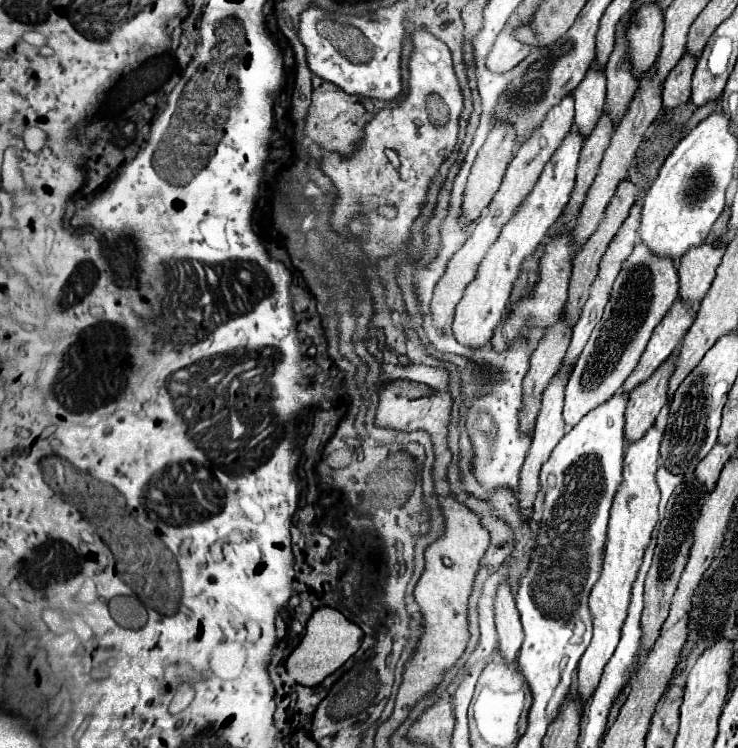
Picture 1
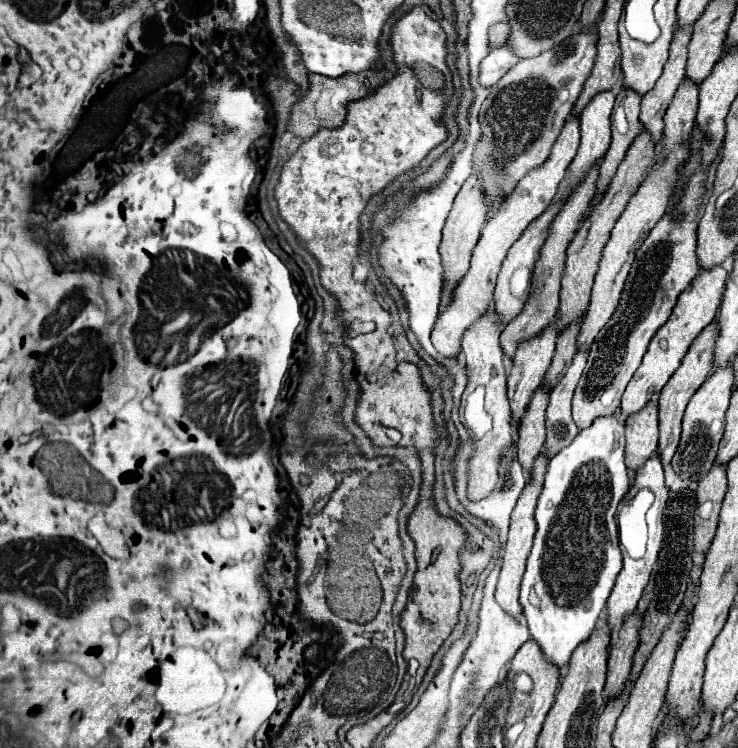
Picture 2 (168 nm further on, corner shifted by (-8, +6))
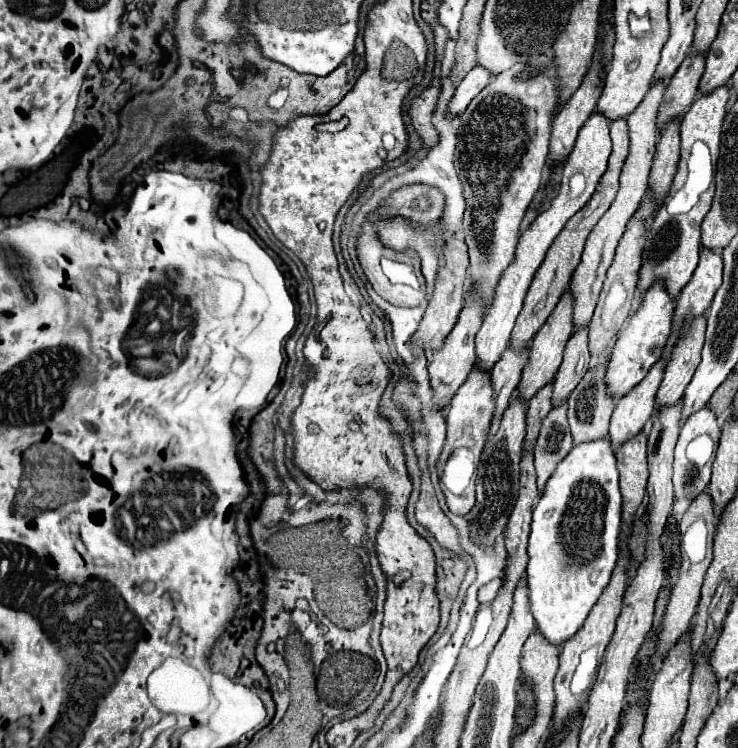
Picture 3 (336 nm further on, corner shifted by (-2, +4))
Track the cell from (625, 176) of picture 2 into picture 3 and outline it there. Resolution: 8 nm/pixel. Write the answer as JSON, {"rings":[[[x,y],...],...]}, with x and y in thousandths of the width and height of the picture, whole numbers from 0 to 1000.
{"rings":[[[768,390],[760,396],[755,412],[749,414],[749,420],[741,425],[741,430],[736,433],[736,439],[725,447],[720,465],[717,465],[717,481],[706,497],[706,508],[701,516],[703,532],[709,532],[709,537],[717,537],[728,521],[733,521],[738,513],[744,513],[749,508],[749,503],[755,500],[757,489],[760,489],[760,479],[763,479],[763,468],[768,455],[774,452],[774,398],[768,398]]]}

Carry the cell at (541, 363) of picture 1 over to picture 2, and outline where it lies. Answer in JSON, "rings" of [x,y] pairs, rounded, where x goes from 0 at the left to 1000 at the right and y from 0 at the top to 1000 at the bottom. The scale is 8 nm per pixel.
{"rings":[[[733,513],[722,524],[722,529],[711,545],[711,553],[701,570],[701,580],[703,580],[701,615],[706,618],[709,628],[714,628],[714,631],[720,631],[720,620],[722,620],[725,610],[736,602],[736,594],[738,594],[738,551],[741,551],[744,529],[747,529],[747,519]]]}

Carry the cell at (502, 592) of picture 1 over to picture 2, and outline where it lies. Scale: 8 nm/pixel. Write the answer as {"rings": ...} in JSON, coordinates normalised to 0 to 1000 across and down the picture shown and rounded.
{"rings":[[[736,602],[725,618],[722,618],[722,628],[717,636],[717,644],[711,650],[711,655],[706,658],[701,676],[692,687],[692,706],[690,706],[690,717],[687,717],[687,727],[684,727],[684,738],[682,738],[682,754],[679,754],[679,767],[676,767],[676,778],[673,778],[673,789],[671,789],[671,799],[676,805],[676,810],[695,826],[706,824],[706,807],[701,802],[701,791],[703,791],[703,781],[706,781],[706,770],[711,765],[711,749],[720,738],[722,730],[722,717],[725,717],[725,679],[728,679],[728,668],[730,660],[736,655],[736,644],[738,644],[738,628],[741,628],[741,602]]]}

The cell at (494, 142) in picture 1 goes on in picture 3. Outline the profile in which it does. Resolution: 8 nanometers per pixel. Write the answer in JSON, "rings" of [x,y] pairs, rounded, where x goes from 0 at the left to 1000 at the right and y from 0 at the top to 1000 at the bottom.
{"rings":[[[614,316],[603,324],[600,342],[603,342],[603,356],[592,364],[592,380],[589,380],[589,388],[581,398],[581,409],[579,409],[573,425],[570,425],[570,433],[568,433],[565,444],[557,452],[557,457],[562,463],[562,473],[584,473],[584,471],[595,468],[600,463],[603,452],[608,449],[608,444],[614,441],[614,436],[619,433],[622,417],[627,412],[630,380],[633,380],[633,356],[636,356],[633,326]]]}

